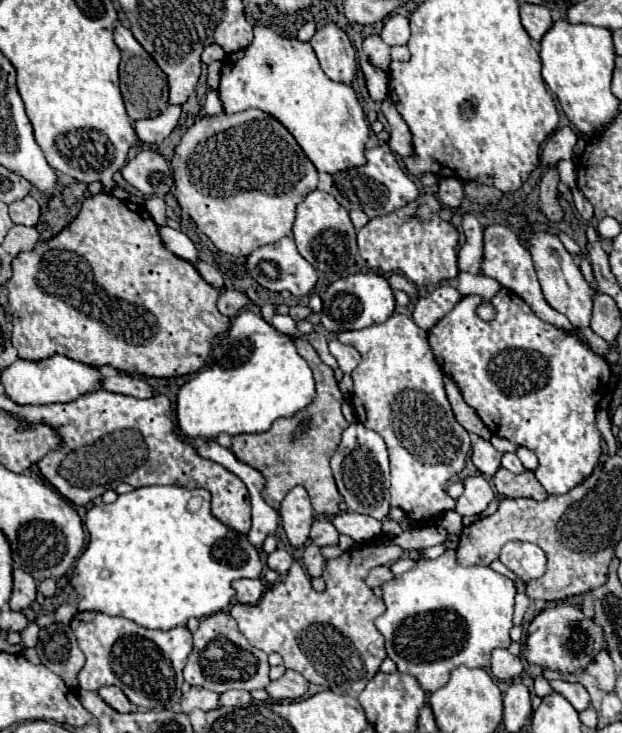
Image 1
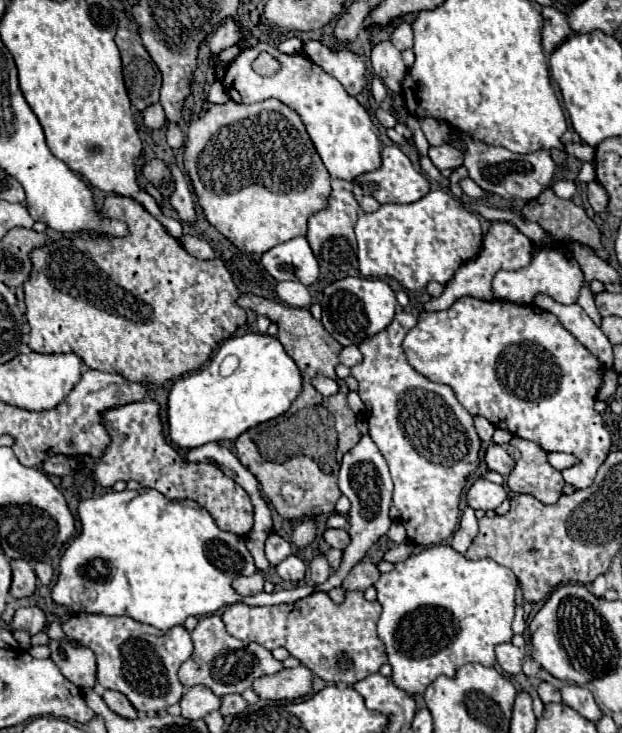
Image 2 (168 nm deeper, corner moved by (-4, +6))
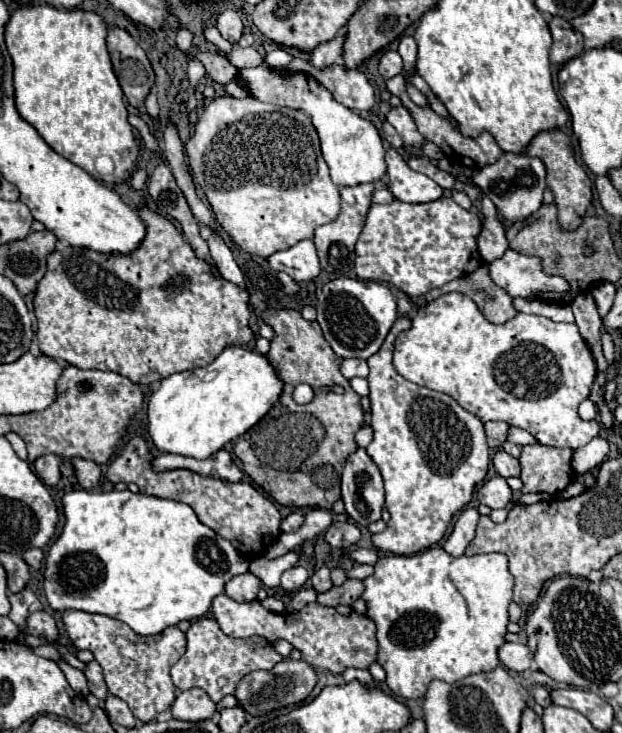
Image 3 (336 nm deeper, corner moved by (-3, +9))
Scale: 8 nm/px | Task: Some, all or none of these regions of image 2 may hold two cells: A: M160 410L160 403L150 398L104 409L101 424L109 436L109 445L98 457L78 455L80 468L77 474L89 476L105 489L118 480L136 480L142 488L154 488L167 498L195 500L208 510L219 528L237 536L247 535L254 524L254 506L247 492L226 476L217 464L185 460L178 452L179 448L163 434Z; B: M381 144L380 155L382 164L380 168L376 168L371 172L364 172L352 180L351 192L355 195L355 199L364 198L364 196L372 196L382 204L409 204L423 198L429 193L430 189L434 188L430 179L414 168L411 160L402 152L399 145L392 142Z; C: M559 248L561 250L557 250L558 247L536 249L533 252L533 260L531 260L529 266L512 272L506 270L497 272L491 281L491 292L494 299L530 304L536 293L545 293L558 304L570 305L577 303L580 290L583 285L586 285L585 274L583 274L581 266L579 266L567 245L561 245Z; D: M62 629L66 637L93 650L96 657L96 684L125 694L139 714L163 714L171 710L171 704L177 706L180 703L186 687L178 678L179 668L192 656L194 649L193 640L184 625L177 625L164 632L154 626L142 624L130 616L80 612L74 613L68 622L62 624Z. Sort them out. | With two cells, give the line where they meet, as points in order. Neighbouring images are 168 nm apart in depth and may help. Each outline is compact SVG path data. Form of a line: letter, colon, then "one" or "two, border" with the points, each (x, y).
A: one
B: one
C: one
D: one

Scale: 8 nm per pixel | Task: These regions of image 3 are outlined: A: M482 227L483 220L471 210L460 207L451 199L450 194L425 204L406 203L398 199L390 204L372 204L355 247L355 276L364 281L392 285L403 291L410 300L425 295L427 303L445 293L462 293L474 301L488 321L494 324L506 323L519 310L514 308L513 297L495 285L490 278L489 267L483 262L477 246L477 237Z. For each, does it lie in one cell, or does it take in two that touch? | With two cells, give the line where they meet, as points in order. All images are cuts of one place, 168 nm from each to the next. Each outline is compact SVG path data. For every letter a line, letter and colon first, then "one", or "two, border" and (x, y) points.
A: two, border (483, 263), (469, 273), (432, 288), (425, 295)

